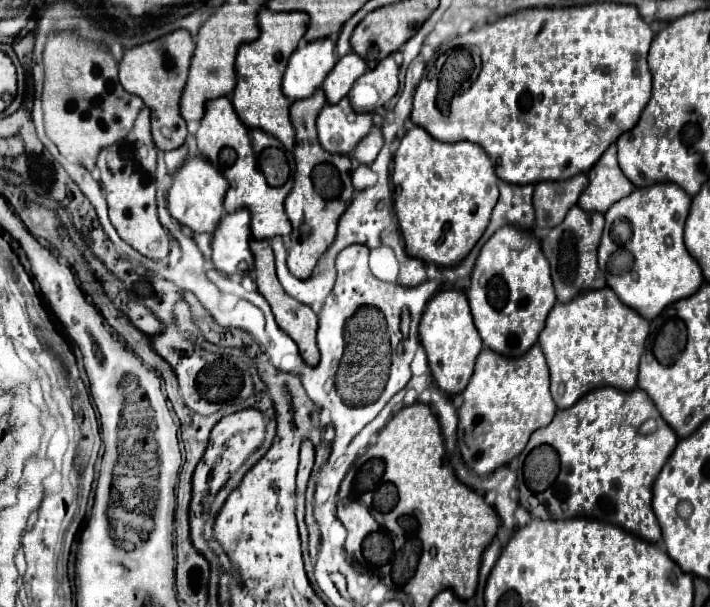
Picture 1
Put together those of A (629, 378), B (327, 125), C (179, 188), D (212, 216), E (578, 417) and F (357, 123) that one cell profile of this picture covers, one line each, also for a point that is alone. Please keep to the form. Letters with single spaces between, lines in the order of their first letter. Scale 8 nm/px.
A
B F
C D
E

